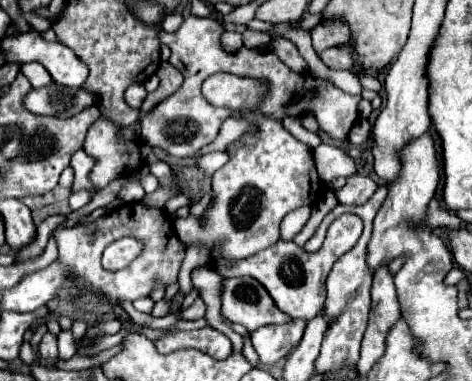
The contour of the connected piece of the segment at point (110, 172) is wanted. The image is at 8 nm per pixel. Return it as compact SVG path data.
M104 118L96 120L88 130L84 150L98 160L88 176L96 188L104 188L110 180L134 172L142 164L140 142L120 142L116 138L118 130Z

